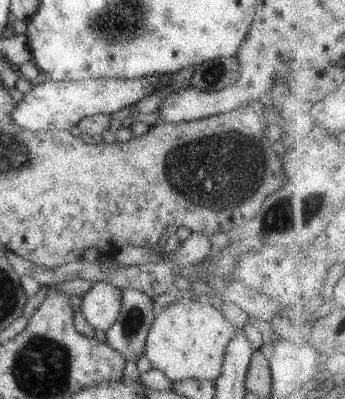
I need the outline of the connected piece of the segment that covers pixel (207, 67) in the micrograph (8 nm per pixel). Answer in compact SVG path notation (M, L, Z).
M220 57L197 65L190 85L204 93L214 93L234 85L238 79L240 67L237 57Z

